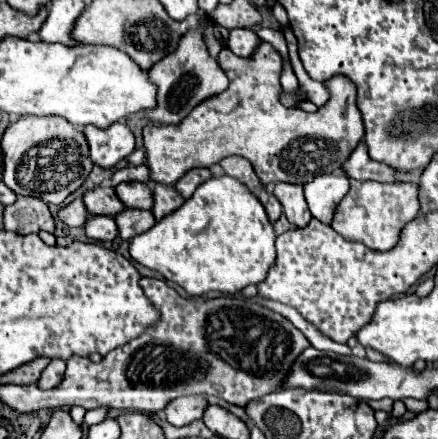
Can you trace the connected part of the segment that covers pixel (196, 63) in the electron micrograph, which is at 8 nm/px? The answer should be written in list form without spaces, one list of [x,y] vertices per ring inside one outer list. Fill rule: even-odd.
[[[186,32],[176,52],[168,54],[164,60],[160,60],[156,66],[148,70],[148,78],[158,88],[158,92],[156,92],[156,106],[144,110],[144,118],[158,124],[178,124],[190,114],[190,110],[200,100],[206,100],[208,96],[214,96],[224,88],[228,88],[228,78],[220,70],[218,62],[208,58],[200,32]]]

